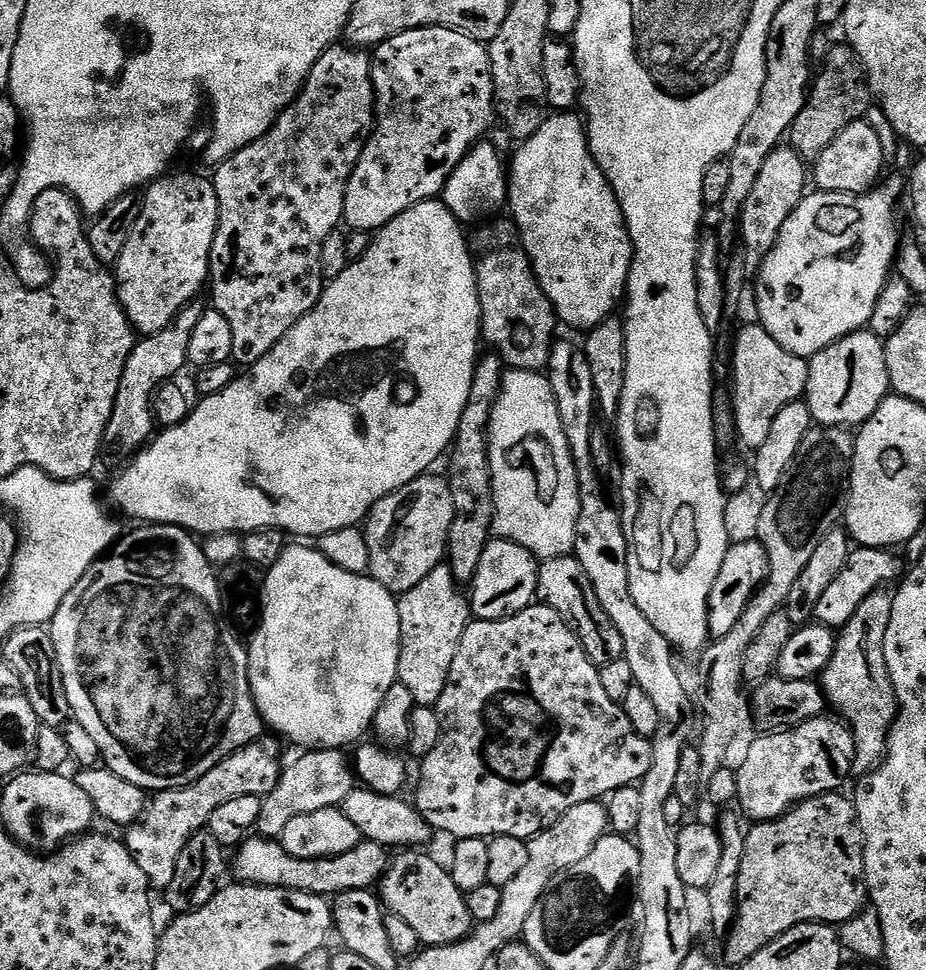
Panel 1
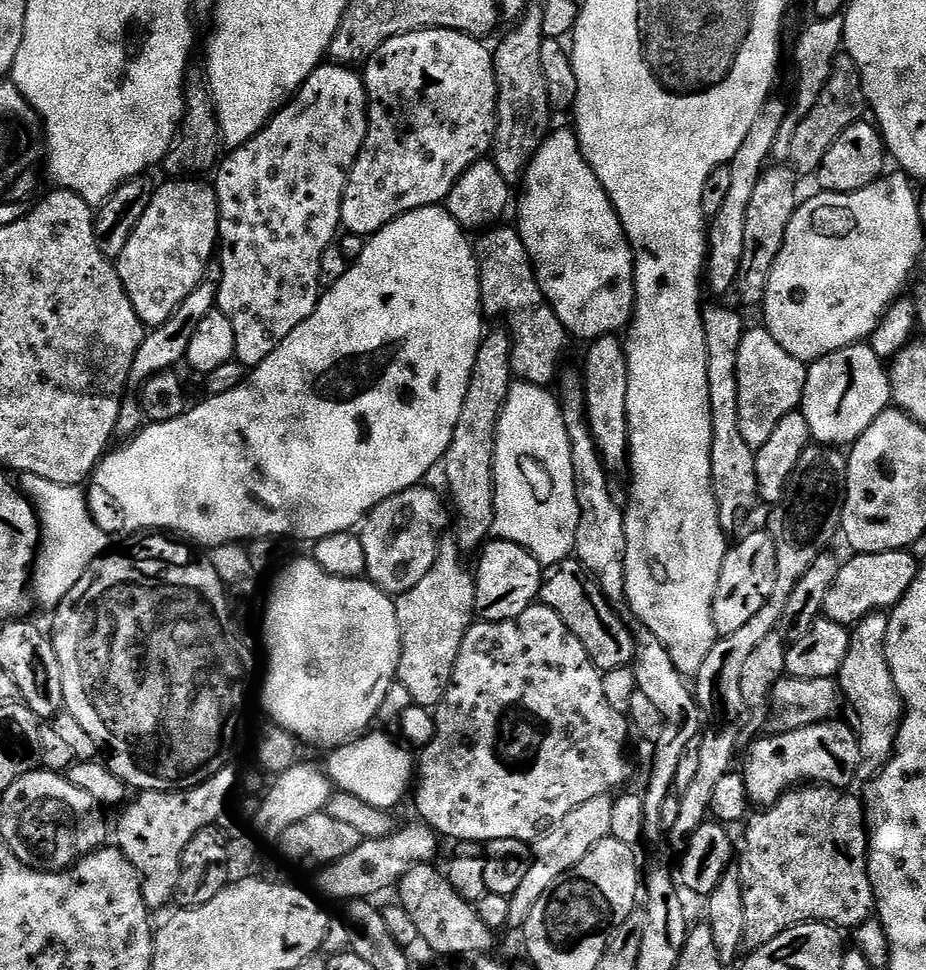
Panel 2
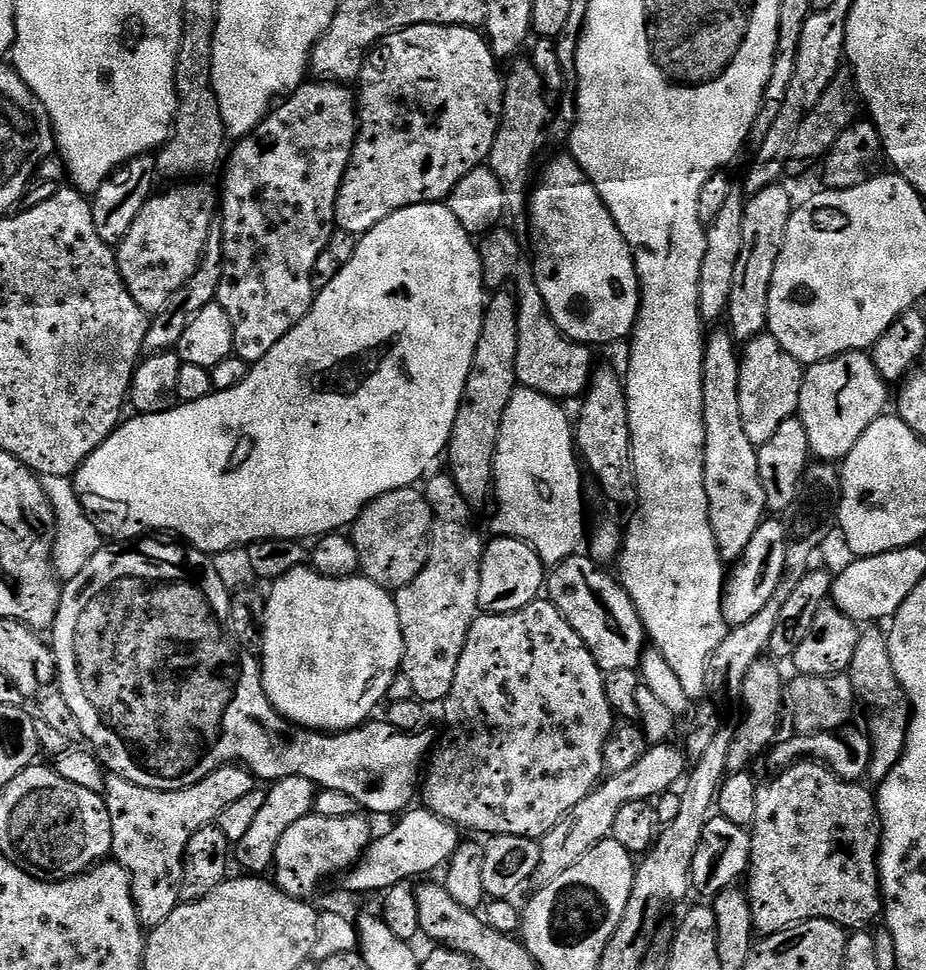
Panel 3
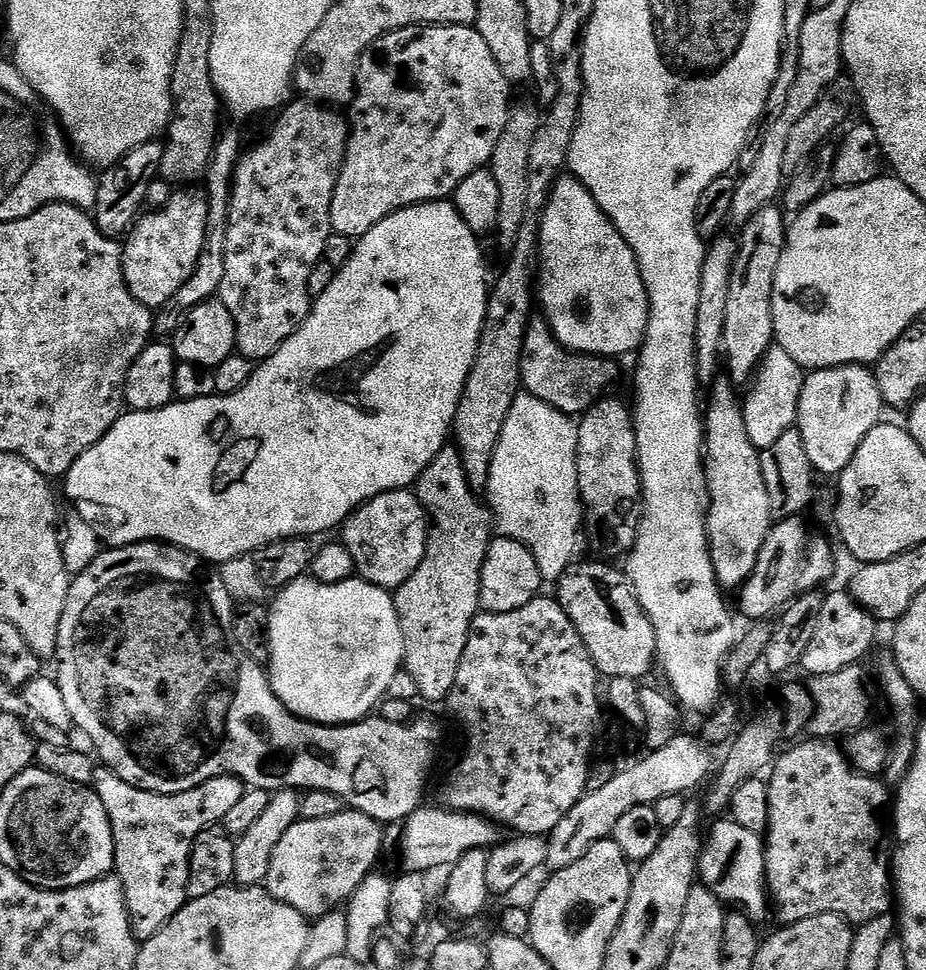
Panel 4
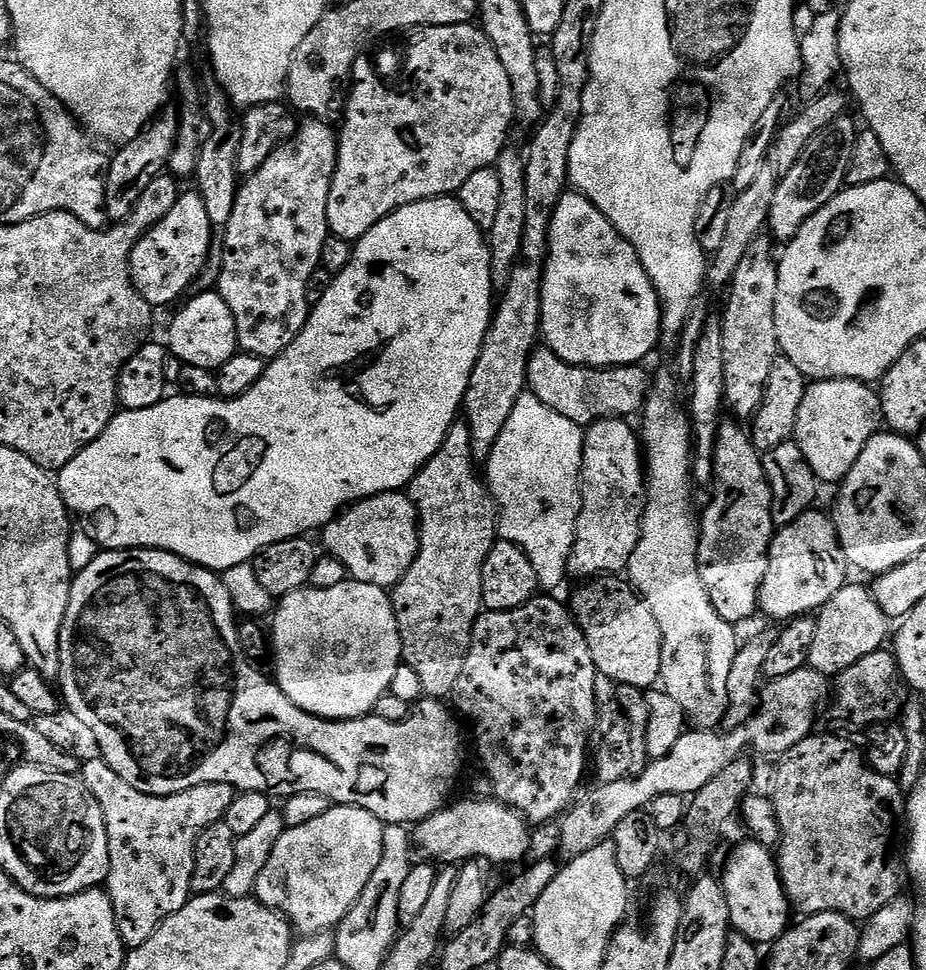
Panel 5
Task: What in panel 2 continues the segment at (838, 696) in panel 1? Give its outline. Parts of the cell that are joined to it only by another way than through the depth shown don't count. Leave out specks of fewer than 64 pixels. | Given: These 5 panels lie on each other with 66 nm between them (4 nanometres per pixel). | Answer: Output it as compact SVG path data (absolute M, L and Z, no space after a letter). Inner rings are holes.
M883 611L869 613L860 623L851 629L852 641L850 650L846 654L846 662L842 662L838 683L843 696L852 707L856 715L855 723L858 725L860 737L860 753L863 762L860 764L860 776L871 778L877 776L888 765L896 751L896 736L900 733L900 722L904 719L904 699L898 694L898 686L894 686L894 678L890 674L890 666L886 658L886 630L888 629L888 616Z

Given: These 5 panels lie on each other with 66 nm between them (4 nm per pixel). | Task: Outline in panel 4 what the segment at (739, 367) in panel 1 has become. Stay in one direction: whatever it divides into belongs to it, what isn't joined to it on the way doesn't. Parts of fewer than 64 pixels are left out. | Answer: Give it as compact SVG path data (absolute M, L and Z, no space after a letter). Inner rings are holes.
M779 346L769 348L764 355L764 361L747 389L748 396L746 392L743 397L746 434L750 434L750 442L754 442L756 448L763 450L774 446L782 434L794 427L805 375L805 369L800 368L798 362L794 362L794 358Z

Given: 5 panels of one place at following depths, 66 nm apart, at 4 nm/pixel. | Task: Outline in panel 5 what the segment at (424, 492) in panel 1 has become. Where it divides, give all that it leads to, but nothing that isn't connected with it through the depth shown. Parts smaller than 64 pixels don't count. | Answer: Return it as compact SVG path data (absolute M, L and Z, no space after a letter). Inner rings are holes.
M403 491L379 492L377 496L357 500L355 504L348 505L344 511L338 513L330 523L324 525L322 535L324 535L323 551L327 555L338 558L338 562L342 562L342 566L346 566L351 579L385 590L396 587L396 583L403 578L406 570L410 570L420 549L420 526L416 507L412 505L411 495L405 494Z

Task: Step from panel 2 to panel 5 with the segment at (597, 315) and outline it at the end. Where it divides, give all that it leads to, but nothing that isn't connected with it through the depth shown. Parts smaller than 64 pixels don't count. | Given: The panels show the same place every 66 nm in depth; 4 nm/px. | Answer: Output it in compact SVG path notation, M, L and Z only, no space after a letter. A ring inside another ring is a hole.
M575 190L565 192L564 197L560 199L554 210L554 218L550 222L548 256L544 260L544 281L540 293L542 294L540 330L543 343L550 350L554 350L554 354L558 354L558 358L562 358L571 364L585 364L588 368L618 368L622 364L640 364L655 350L656 342L660 336L662 337L660 299L638 258L638 254L634 250L634 246L630 246L630 242L626 242L626 238L622 238L622 234L606 218L606 214L602 214L602 210L598 210L598 206L594 206L594 202L587 200L581 192Z

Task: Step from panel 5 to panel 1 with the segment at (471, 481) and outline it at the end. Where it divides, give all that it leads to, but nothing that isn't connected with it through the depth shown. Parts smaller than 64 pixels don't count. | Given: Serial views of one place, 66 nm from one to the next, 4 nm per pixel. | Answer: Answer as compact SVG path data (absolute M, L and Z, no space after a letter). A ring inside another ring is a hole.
M441 562L414 590L403 593L396 605L400 623L398 682L410 690L413 705L431 708L442 698L442 690L446 690L454 654L458 654L462 634L470 623L469 597L448 564Z

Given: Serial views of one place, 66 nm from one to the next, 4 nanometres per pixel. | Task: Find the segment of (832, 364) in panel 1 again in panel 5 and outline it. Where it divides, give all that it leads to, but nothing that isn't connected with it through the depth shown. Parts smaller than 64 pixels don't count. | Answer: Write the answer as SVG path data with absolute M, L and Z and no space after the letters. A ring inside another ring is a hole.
M817 380L804 389L802 406L798 406L794 437L817 481L835 485L848 475L858 462L866 442L881 427L880 398L871 383L862 380Z

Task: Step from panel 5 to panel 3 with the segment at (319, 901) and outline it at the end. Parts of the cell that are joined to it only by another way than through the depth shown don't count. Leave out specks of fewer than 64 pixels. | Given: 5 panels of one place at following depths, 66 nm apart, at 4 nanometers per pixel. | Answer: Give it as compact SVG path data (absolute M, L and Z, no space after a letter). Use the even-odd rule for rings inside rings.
M315 814L303 816L278 842L274 865L274 883L286 894L308 900L331 876L339 877L360 861L360 855L374 839L374 831L357 814L346 818L322 818Z

